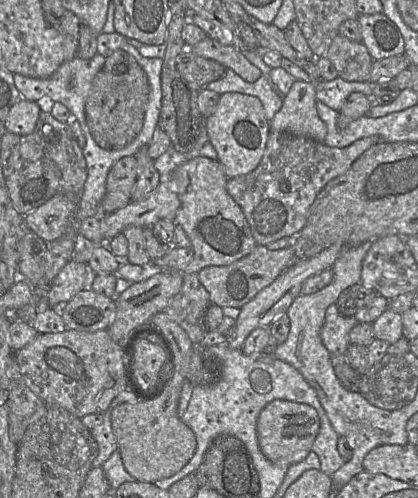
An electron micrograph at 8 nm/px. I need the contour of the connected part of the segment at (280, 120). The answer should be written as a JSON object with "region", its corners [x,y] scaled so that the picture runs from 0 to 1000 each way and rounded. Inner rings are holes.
{"region":[[[708,161],[694,183],[677,193],[672,217],[644,245],[646,263],[684,265],[711,273],[744,277],[761,285],[775,285],[782,269],[782,253],[761,231],[756,201],[754,169],[746,165]]]}

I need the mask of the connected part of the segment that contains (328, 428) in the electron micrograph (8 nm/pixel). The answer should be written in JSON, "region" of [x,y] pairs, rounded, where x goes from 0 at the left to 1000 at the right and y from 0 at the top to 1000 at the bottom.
{"region":[[[775,819],[768,821],[761,829],[766,861],[746,894],[746,906],[763,918],[768,932],[766,944],[792,956],[816,940],[828,926],[809,908],[806,890],[811,873],[792,853]]]}

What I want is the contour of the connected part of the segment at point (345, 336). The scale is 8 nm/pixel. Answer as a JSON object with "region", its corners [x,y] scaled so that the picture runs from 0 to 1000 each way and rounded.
{"region":[[[809,633],[804,639],[778,643],[768,663],[775,695],[792,713],[825,711],[835,687],[837,665],[859,649],[847,635]]]}

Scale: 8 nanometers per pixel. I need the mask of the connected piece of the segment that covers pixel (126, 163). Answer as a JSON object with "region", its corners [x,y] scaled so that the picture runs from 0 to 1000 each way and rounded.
{"region":[[[297,313],[275,325],[254,359],[254,386],[237,414],[237,430],[258,430],[313,402],[330,331],[323,313]]]}

